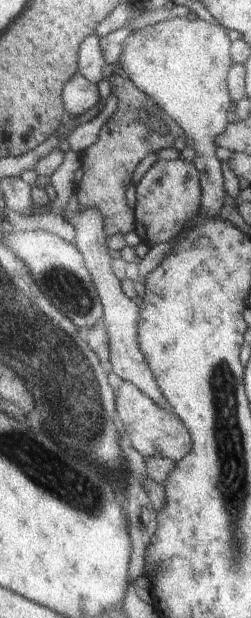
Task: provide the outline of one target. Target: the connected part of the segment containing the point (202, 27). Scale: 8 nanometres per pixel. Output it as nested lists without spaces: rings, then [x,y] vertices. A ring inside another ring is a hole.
[[[170,17],[147,25],[126,40],[120,58],[121,68],[136,88],[148,95],[186,132],[195,150],[193,163],[200,172],[202,210],[205,215],[219,215],[226,192],[223,186],[221,160],[215,156],[216,139],[227,130],[227,112],[234,108],[228,88],[228,72],[234,65],[232,41],[224,26],[213,26],[203,20]]]

